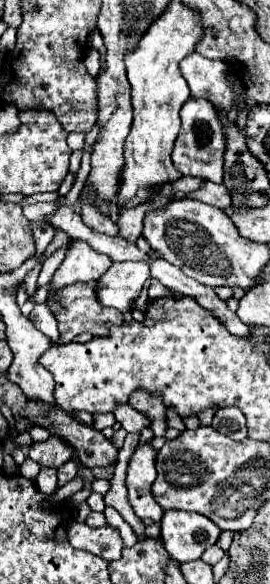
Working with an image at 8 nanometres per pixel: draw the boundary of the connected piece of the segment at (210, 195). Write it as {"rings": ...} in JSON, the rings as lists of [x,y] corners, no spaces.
{"rings":[[[202,182],[202,186],[198,190],[194,190],[194,194],[188,194],[188,198],[200,200],[204,204],[210,204],[210,206],[216,206],[222,210],[230,206],[230,192],[226,190],[226,186],[214,184],[214,182]]]}

